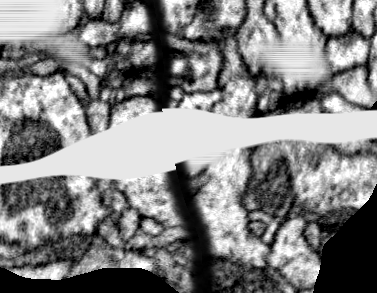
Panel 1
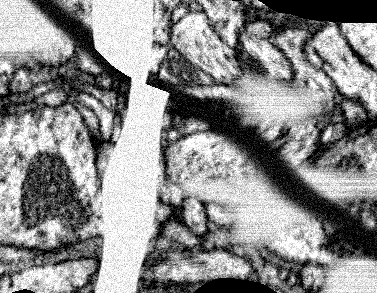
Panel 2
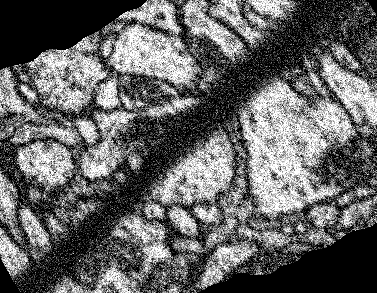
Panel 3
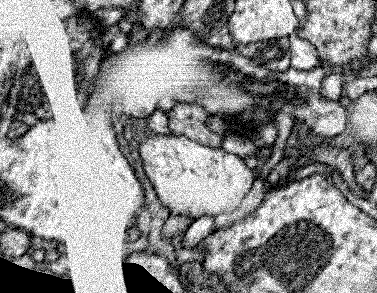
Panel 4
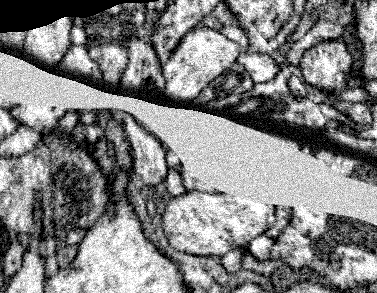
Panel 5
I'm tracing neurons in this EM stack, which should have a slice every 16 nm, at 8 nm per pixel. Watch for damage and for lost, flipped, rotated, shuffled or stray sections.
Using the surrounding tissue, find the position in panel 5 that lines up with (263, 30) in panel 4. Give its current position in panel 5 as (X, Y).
(207, 72)

